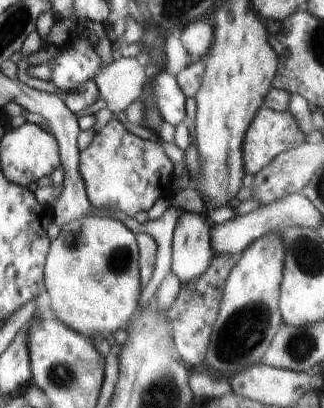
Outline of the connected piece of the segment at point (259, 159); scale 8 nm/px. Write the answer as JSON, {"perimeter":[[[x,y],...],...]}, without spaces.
{"perimeter":[[[261,106],[244,135],[242,160],[245,174],[252,174],[252,176],[258,174],[259,170],[270,164],[280,153],[301,145],[305,141],[304,138],[305,134],[292,113]]]}

